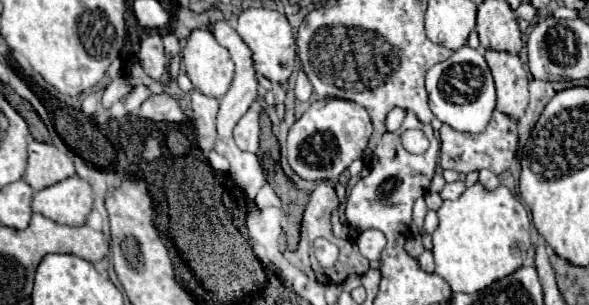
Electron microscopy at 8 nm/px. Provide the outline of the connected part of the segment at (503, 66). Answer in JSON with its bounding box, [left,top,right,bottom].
[484,51,530,121]

